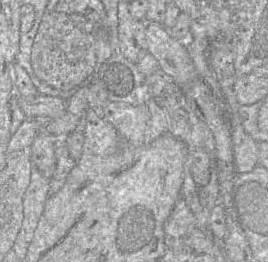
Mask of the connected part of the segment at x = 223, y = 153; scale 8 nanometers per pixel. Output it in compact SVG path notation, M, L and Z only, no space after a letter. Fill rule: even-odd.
M149 22L145 26L147 53L151 54L158 63L159 68L168 75L172 81L183 91L186 102L211 130L214 145L215 158L218 162L233 164L233 151L231 135L228 123L222 115L221 102L209 92L209 86L196 76L195 68L185 46L173 39L168 30L158 22Z

